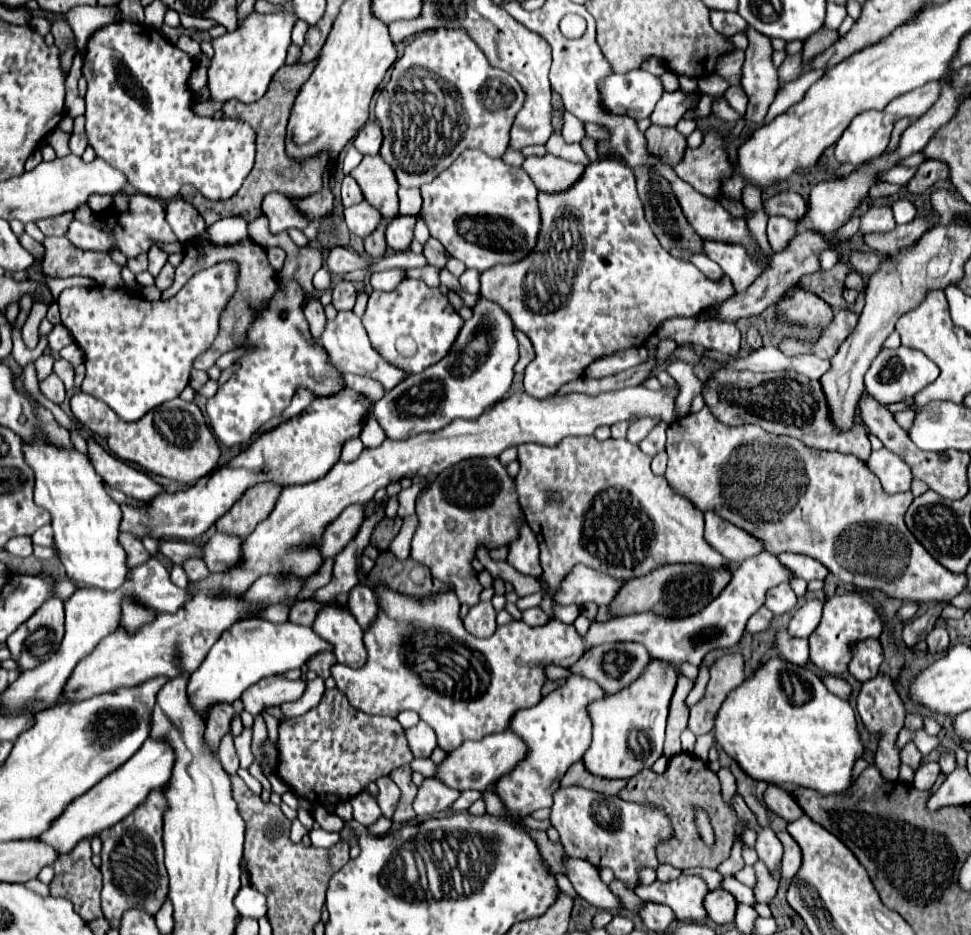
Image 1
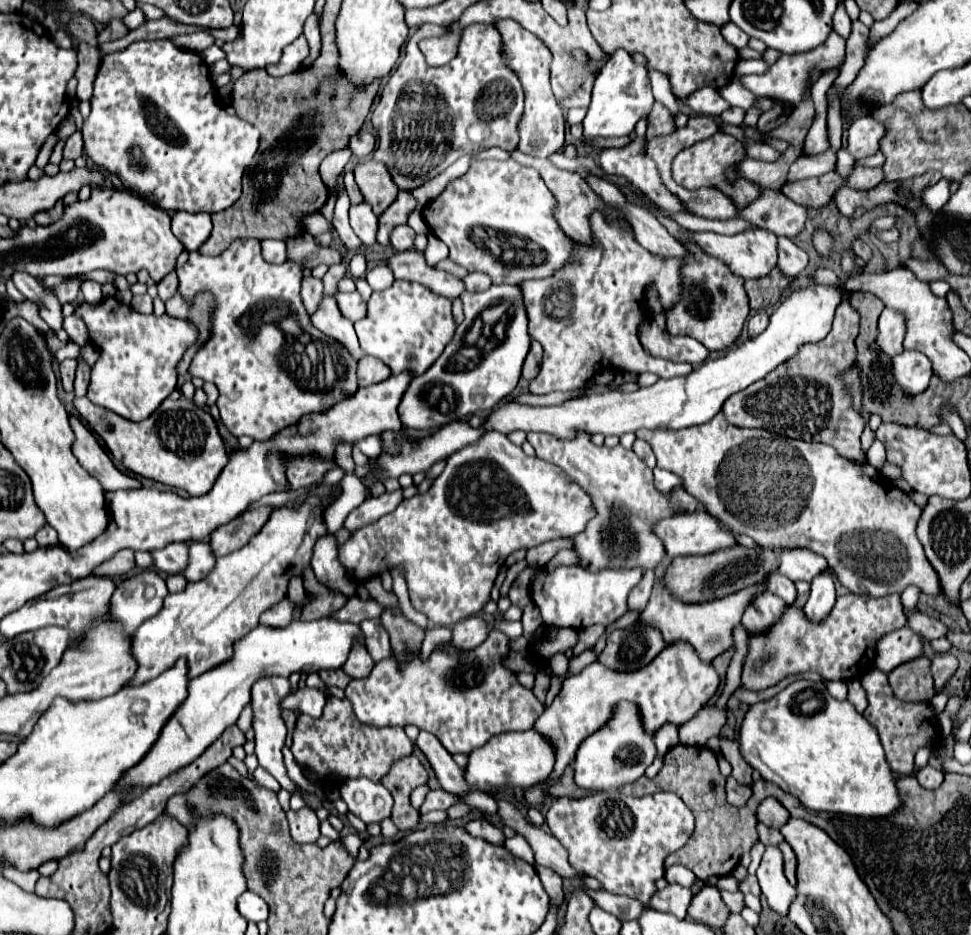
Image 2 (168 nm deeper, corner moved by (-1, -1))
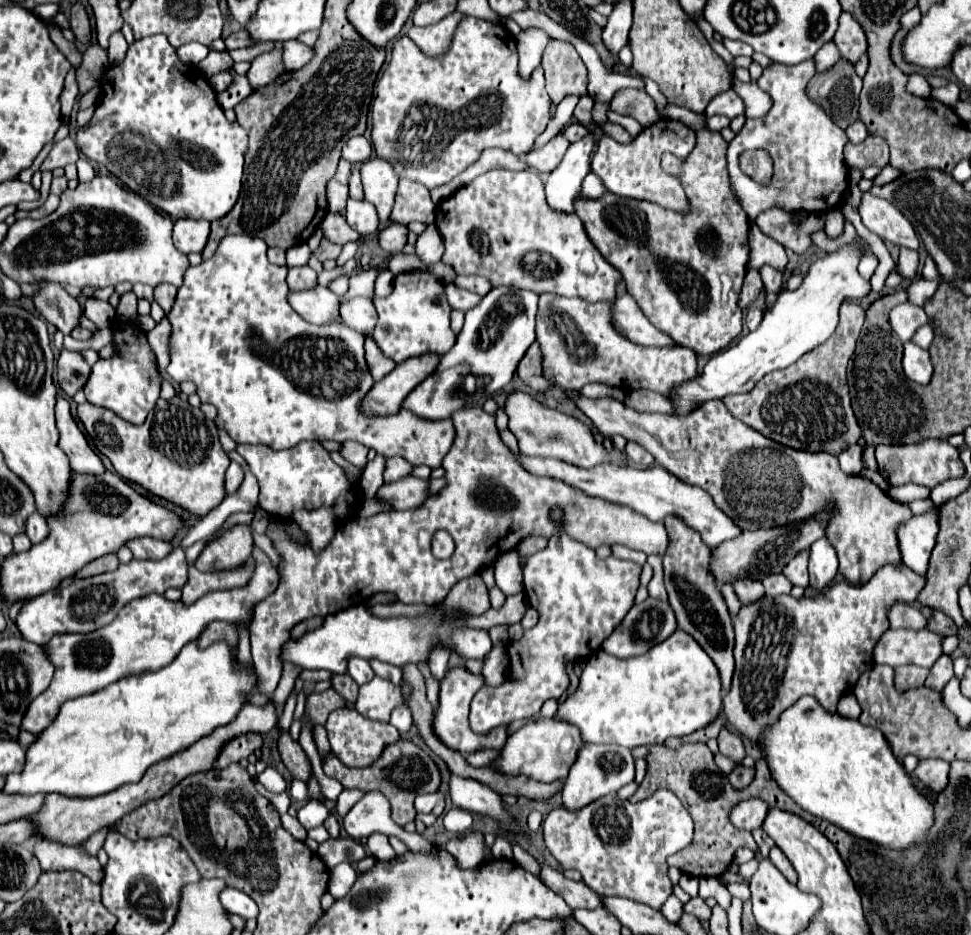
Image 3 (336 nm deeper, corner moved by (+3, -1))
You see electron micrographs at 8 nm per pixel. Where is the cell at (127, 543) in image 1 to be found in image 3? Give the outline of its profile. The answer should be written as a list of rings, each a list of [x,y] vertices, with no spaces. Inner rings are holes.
[[[107,554],[107,556],[101,556],[101,558],[89,562],[87,566],[83,566],[75,576],[77,576],[77,578],[85,578],[85,576],[101,574],[101,572],[107,572],[107,570],[115,570],[115,566],[119,566],[117,556],[115,556],[115,554]]]

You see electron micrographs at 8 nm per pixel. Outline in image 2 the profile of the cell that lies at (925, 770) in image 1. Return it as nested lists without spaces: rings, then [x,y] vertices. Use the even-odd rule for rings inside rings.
[[[925,766],[925,768],[917,770],[915,776],[917,776],[917,780],[919,780],[919,784],[923,788],[937,788],[943,782],[943,772],[941,770],[935,770],[931,766]]]

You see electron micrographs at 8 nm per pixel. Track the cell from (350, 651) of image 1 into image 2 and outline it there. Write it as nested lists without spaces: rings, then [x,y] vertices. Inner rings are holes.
[[[355,640],[355,644],[351,646],[351,652],[349,652],[349,658],[347,662],[343,664],[343,670],[351,676],[351,678],[359,678],[359,676],[365,676],[371,672],[371,668],[375,666],[371,654],[363,648],[361,642]]]

